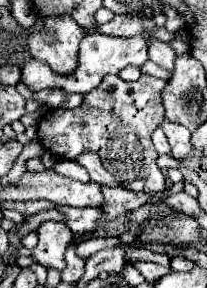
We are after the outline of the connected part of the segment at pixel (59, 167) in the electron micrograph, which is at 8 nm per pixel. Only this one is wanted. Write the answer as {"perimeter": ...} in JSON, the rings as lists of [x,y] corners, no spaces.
{"perimeter":[[[58,161],[54,167],[52,167],[58,175],[64,175],[64,177],[70,177],[70,179],[76,179],[76,181],[82,181],[82,183],[88,183],[90,177],[88,177],[88,171],[76,163],[76,161]]]}

